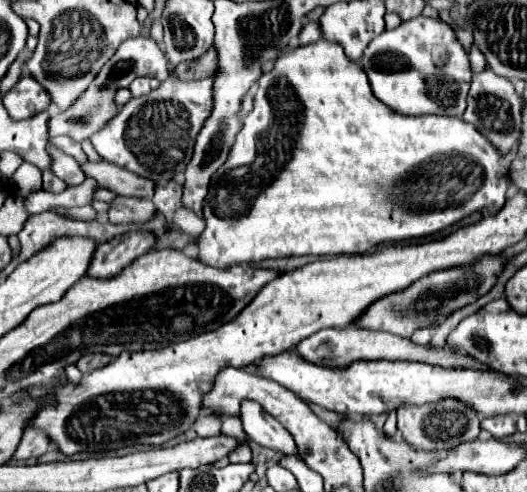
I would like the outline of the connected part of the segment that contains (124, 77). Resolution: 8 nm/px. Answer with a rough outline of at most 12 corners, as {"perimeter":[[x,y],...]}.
{"perimeter":[[149,36],[125,40],[87,92],[49,120],[49,136],[91,138],[117,114],[115,92],[169,78]]}

